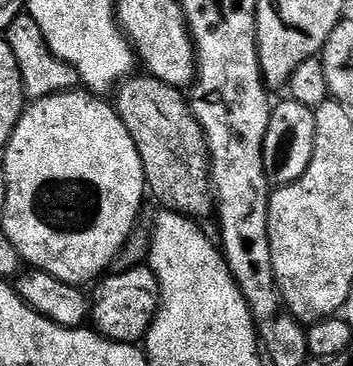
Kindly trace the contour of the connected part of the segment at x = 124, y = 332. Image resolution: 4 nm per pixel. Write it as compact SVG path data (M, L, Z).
M141 266L126 270L126 274L108 274L96 286L96 293L90 296L90 320L96 323L95 331L119 344L143 341L160 308L160 287L152 269Z

